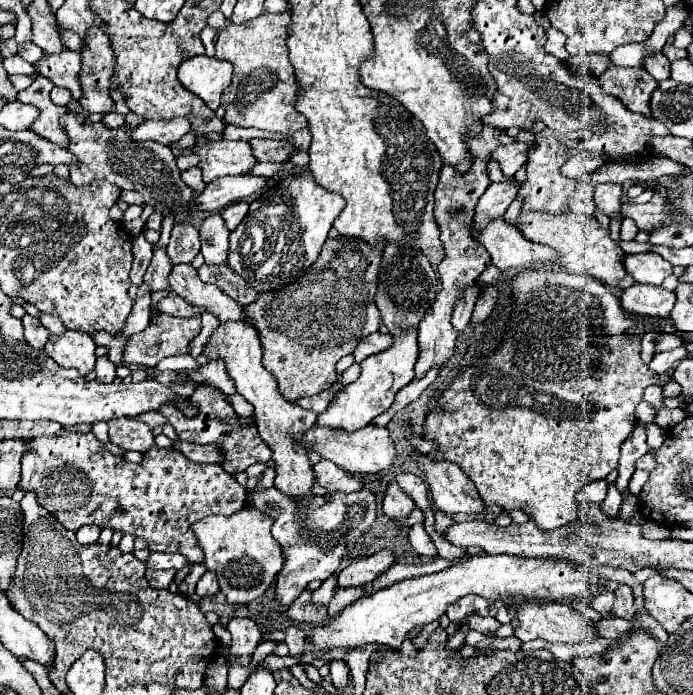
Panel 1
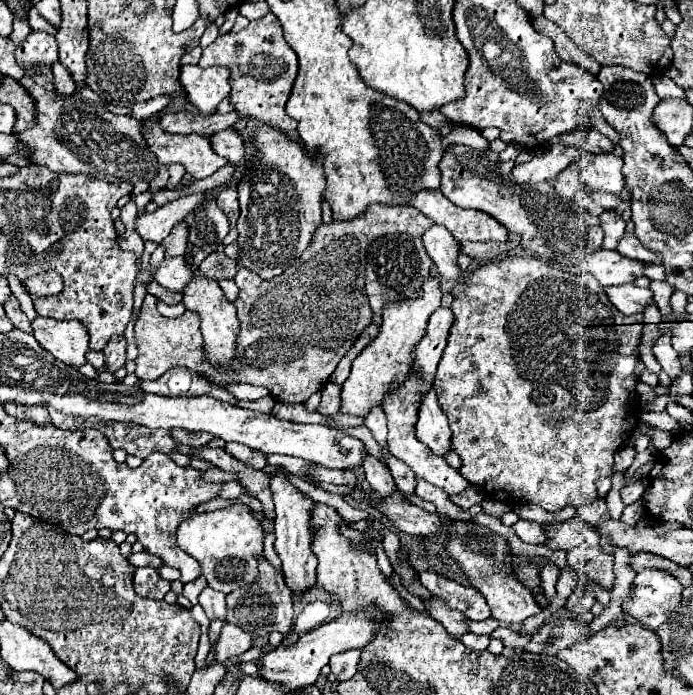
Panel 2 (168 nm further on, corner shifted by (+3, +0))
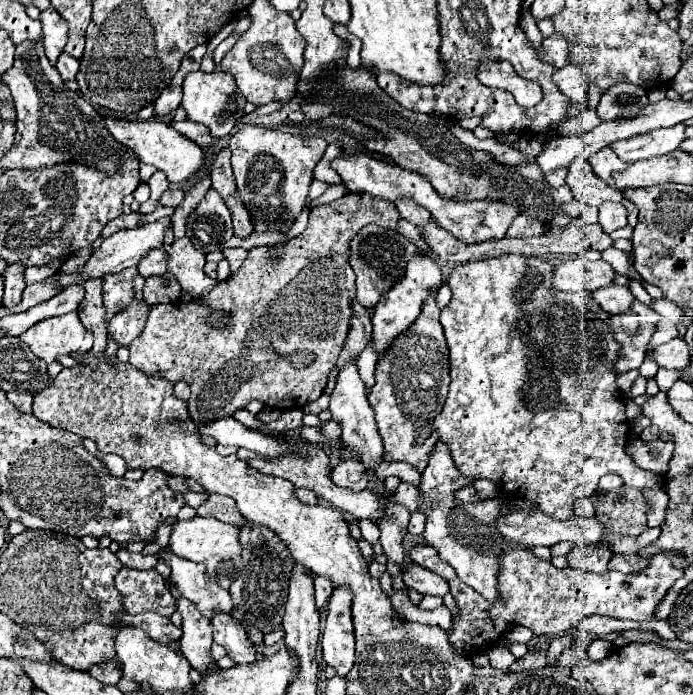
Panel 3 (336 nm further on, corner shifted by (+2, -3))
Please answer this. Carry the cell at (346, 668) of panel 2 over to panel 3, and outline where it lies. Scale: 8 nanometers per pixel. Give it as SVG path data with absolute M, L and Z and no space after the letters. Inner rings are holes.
M334 588L326 608L322 652L324 660L334 666L340 676L346 676L354 666L354 628L350 606L350 588Z

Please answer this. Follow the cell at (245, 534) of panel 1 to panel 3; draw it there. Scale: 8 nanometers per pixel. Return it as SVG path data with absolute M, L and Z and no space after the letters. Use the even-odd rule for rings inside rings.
M194 516L190 520L178 520L172 524L170 534L170 550L186 560L202 562L210 574L212 580L216 580L222 588L230 588L238 572L242 570L242 558L240 558L240 542L238 542L238 526L224 524L214 518L200 518Z

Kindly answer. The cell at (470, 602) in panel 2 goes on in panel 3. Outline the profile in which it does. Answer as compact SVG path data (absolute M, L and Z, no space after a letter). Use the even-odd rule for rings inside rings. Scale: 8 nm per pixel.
M408 564L406 568L402 568L402 580L406 588L416 590L422 596L444 596L448 592L446 580L438 578L426 568L420 568L418 564Z

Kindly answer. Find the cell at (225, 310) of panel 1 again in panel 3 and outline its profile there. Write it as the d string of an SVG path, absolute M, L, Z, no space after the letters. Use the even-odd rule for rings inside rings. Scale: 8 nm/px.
M152 248L142 260L138 262L140 276L162 276L166 274L166 252L162 248Z

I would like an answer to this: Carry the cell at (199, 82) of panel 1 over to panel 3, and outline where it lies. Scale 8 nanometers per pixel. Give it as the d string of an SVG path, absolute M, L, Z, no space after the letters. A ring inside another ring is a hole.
M192 72L186 76L184 80L184 98L182 98L182 108L188 114L188 120L194 122L202 122L208 130L210 136L214 138L222 138L232 134L232 130L236 128L236 122L244 116L244 104L232 104L230 96L236 94L236 82L234 76L226 74L226 72L212 72L212 74L204 74L204 72Z

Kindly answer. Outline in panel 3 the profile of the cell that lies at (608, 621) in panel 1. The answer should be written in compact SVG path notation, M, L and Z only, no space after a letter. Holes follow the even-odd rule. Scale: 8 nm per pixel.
M528 652L524 658L516 660L506 672L526 672L534 668L544 668L546 666L546 652Z

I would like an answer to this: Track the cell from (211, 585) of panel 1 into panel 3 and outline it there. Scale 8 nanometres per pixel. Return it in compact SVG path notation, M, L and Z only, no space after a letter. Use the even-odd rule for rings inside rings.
M216 614L212 618L214 642L220 644L234 664L254 664L256 650L246 638L244 628L232 618L232 614Z

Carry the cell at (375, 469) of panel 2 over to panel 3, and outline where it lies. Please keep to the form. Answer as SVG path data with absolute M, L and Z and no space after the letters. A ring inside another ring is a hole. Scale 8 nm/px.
M356 358L350 360L350 364L346 364L338 376L336 388L330 396L330 412L332 412L332 420L342 426L342 440L348 444L348 448L352 452L360 452L356 454L356 458L362 460L366 468L374 468L382 460L384 446L382 446L382 438L378 436L378 428L374 422L374 410L370 408L368 398L366 398L366 386L358 374Z

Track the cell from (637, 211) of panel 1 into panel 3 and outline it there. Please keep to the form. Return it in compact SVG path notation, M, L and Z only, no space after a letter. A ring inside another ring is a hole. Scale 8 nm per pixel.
M576 158L570 164L566 184L574 192L574 198L588 206L600 206L606 200L622 200L620 192L616 192L606 182L598 180L598 176L594 176L594 170L590 168L590 162L586 158Z

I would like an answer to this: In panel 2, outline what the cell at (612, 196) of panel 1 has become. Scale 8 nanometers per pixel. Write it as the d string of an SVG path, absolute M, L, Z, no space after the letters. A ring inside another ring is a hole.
M599 153L589 165L583 167L583 177L587 181L589 191L605 191L605 193L621 193L623 177L621 177L623 159L613 153Z

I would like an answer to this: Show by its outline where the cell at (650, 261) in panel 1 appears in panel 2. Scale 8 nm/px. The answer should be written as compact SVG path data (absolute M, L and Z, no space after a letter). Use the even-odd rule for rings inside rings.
M595 251L589 255L589 259L579 261L579 269L593 273L603 287L609 287L635 283L635 279L643 275L645 263L623 257L617 251Z

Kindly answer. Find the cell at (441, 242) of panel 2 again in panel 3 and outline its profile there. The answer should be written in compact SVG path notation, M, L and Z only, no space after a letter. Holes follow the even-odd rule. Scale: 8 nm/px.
M402 196L402 200L398 200L398 212L404 220L412 222L412 224L426 224L430 220L430 212L418 204L414 204L414 200L406 200L406 196Z

